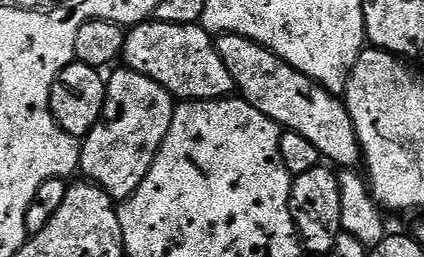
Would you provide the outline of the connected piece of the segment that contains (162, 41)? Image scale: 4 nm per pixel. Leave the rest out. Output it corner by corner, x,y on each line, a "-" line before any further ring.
157,19
144,21
126,33
120,57
125,68
160,83
175,99
216,101
235,92
234,80
228,67
224,67
224,59
220,59
215,38
198,23
177,25

